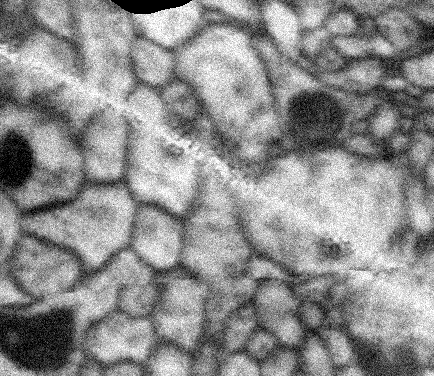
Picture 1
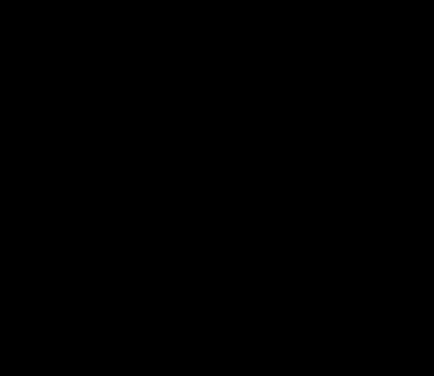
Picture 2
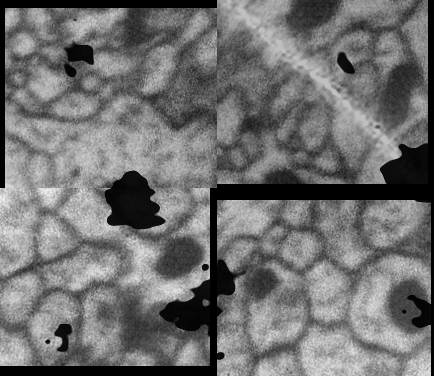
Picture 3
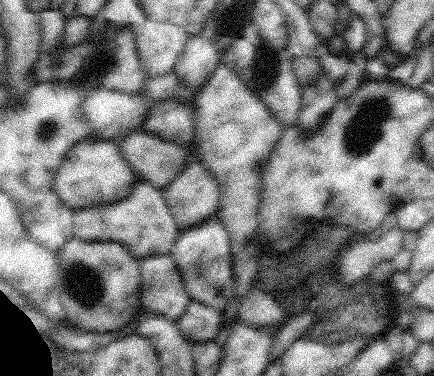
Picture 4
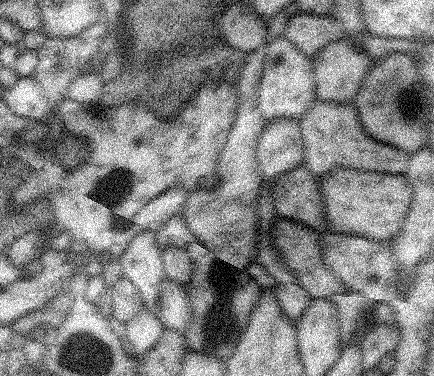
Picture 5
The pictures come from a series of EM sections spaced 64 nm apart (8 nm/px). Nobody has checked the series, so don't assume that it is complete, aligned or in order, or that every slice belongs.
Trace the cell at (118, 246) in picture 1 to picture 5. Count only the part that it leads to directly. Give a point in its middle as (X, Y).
(335, 137)

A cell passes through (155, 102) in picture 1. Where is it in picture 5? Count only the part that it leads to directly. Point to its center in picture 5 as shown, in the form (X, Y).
(312, 33)

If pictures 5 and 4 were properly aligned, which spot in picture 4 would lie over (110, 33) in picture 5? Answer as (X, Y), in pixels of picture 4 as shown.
(404, 274)

